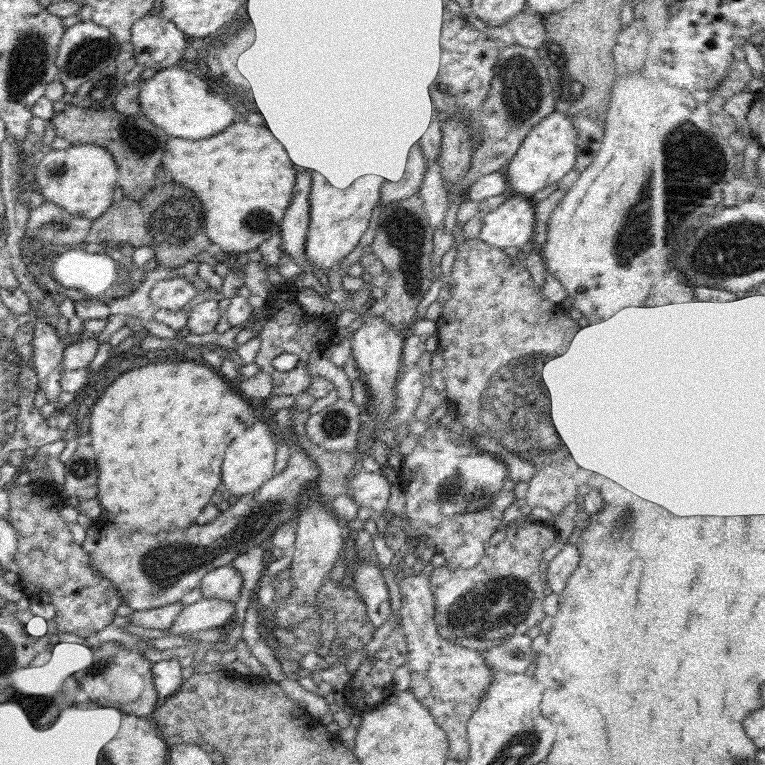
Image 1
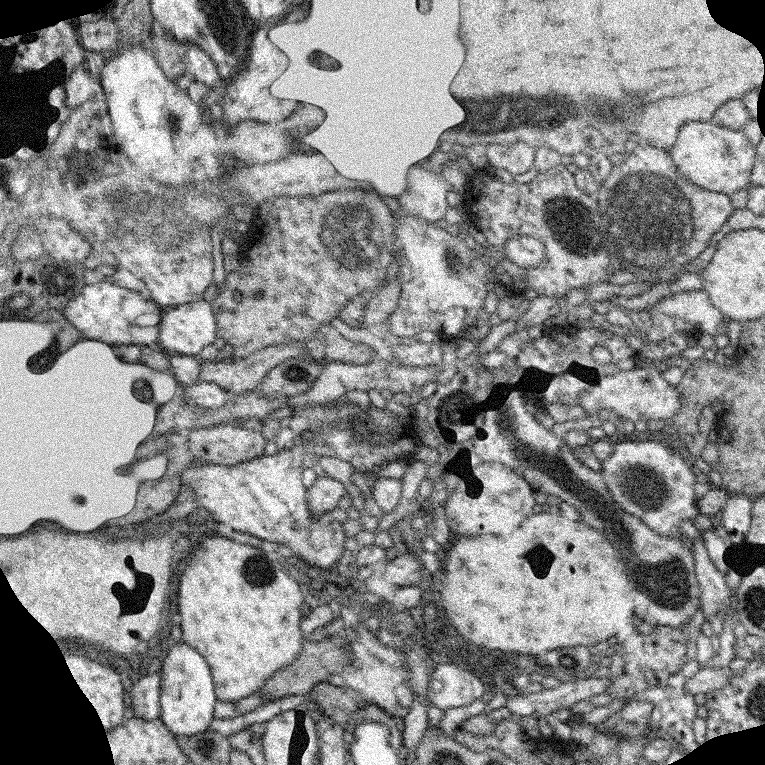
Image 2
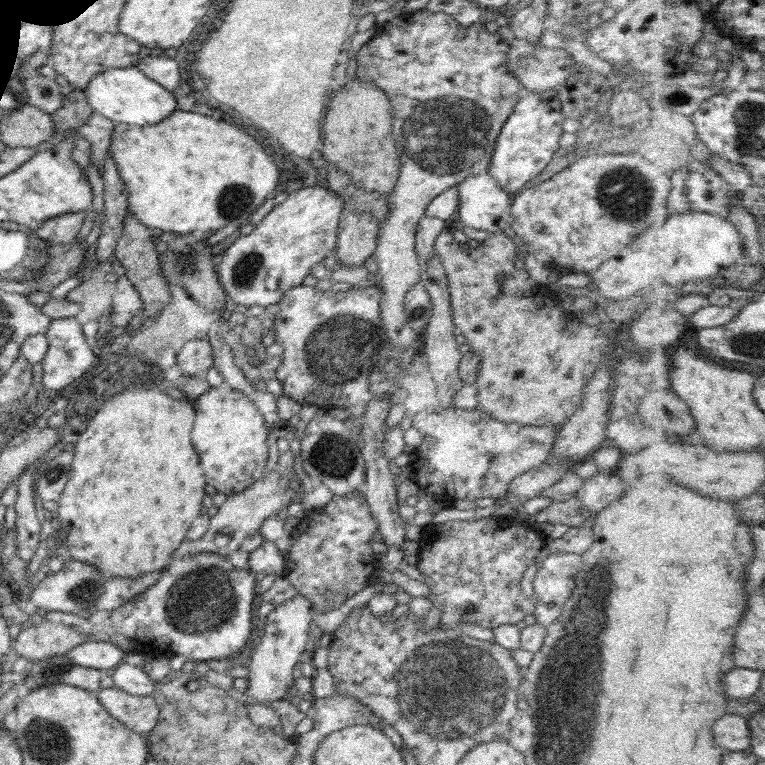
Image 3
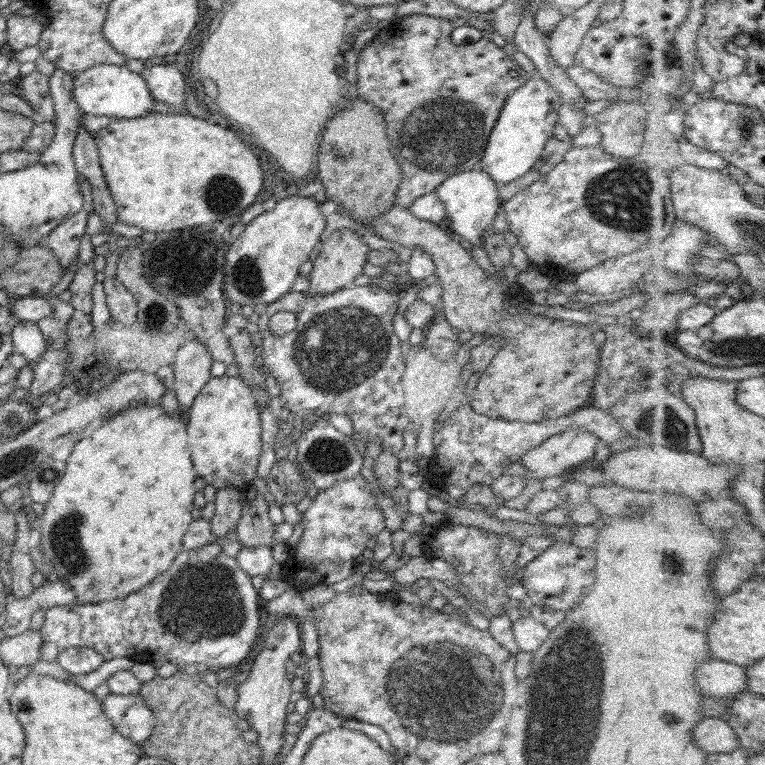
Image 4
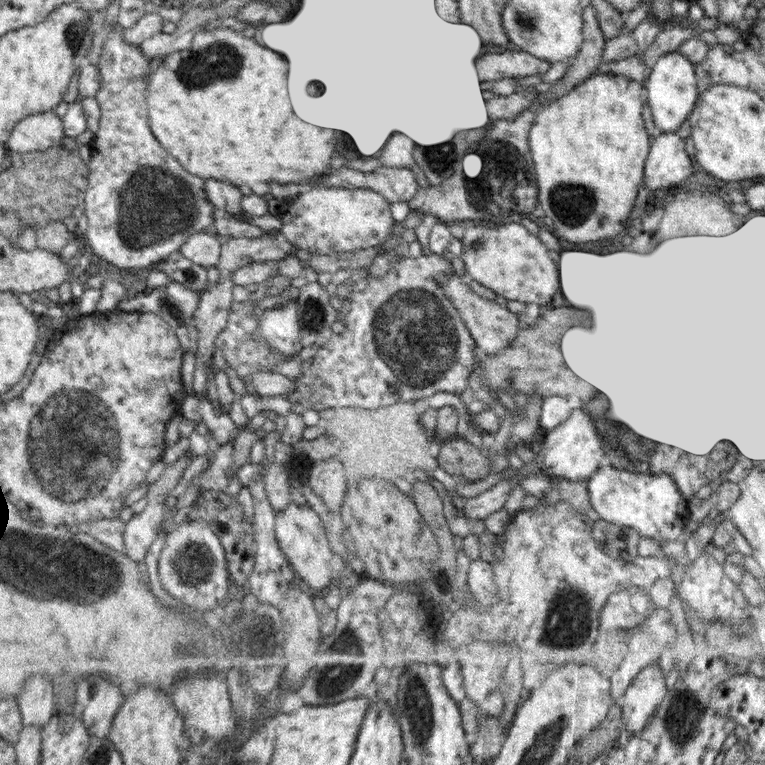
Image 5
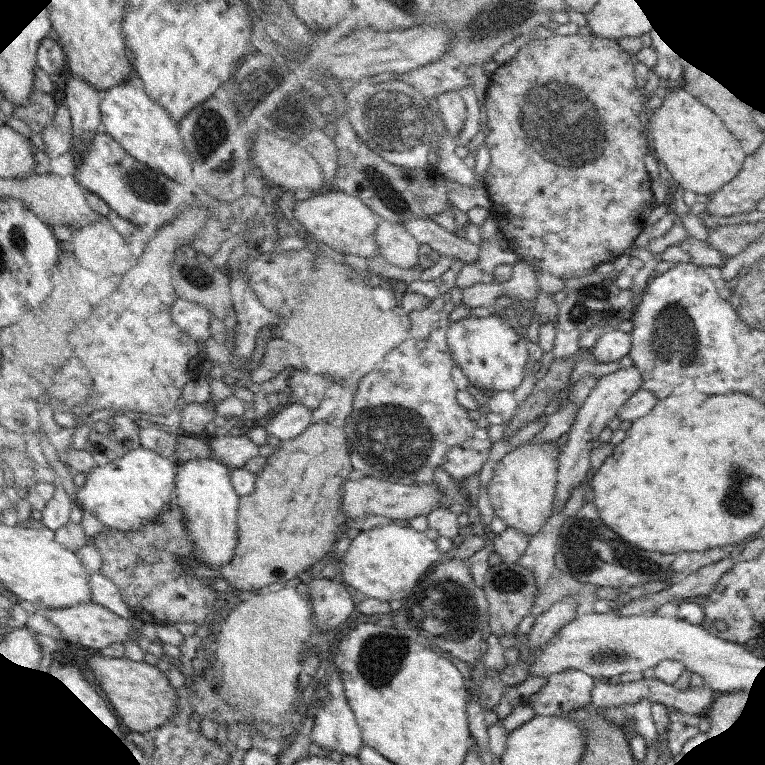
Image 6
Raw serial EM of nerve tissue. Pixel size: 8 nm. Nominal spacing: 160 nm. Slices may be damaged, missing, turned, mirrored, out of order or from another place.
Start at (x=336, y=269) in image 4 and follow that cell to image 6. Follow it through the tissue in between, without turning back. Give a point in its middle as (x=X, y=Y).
(x=369, y=495)

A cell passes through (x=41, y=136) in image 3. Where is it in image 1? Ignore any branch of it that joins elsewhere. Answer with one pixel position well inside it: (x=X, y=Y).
(x=137, y=146)

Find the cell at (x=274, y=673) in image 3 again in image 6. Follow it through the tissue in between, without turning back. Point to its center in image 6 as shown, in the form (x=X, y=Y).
(x=762, y=170)

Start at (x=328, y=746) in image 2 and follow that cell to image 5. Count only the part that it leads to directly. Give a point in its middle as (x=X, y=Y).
(x=492, y=67)

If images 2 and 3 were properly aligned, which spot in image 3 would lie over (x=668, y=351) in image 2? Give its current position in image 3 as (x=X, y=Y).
(x=324, y=664)

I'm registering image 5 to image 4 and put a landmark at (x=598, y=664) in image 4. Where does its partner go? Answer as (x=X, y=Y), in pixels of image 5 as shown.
(x=106, y=604)

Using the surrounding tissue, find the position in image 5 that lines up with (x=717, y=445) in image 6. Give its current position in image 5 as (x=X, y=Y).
(x=189, y=103)

